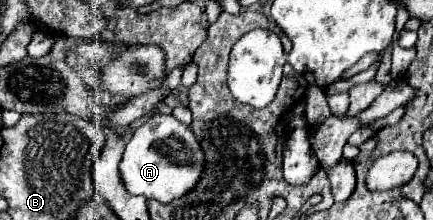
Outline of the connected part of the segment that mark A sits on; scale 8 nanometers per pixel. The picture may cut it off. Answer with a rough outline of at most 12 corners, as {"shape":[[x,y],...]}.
{"shape":[[150,116],[130,136],[130,194],[168,204],[202,176],[192,128]]}

